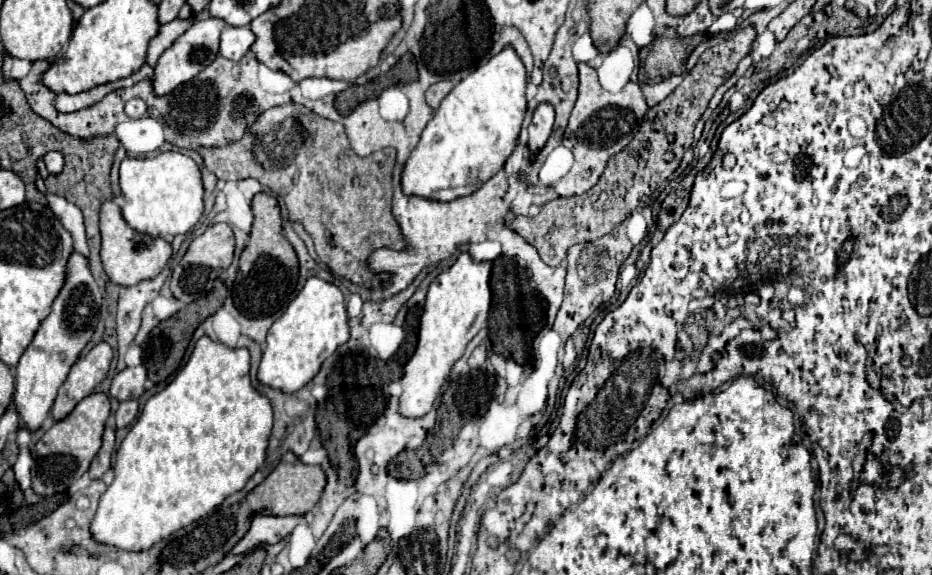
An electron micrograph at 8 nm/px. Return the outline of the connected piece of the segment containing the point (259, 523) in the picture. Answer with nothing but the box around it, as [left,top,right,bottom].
[232,514,306,554]

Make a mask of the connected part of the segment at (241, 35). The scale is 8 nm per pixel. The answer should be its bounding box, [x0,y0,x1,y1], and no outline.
[220,26,256,60]

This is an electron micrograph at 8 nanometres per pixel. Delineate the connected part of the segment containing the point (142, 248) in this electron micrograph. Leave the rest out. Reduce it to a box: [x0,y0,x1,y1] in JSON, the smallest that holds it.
[100,200,172,286]

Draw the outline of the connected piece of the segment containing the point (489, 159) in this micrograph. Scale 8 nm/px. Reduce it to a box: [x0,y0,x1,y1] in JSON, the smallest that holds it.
[402,46,526,202]

